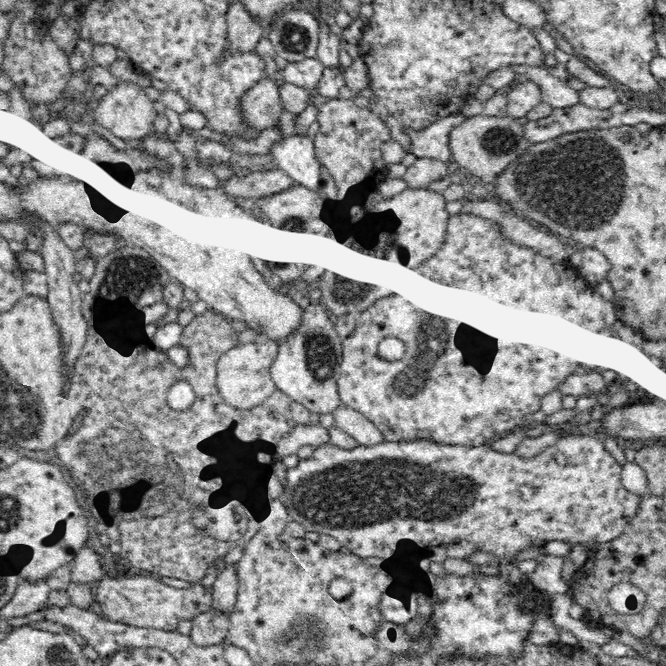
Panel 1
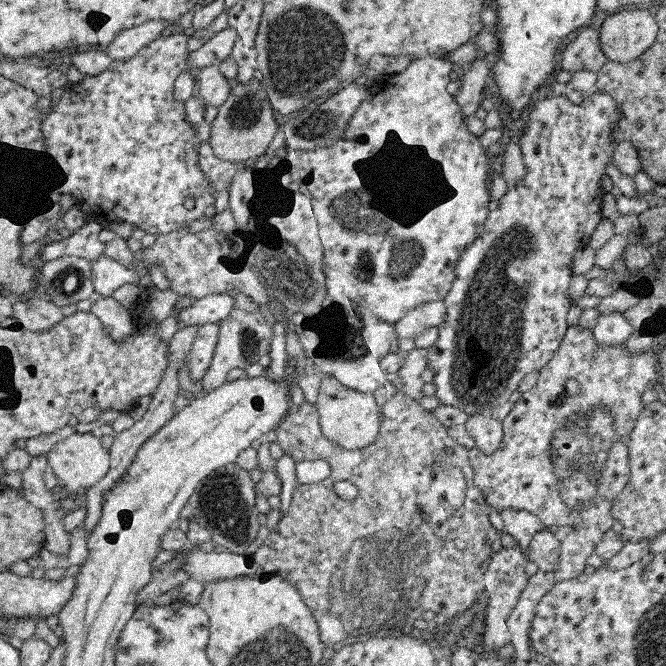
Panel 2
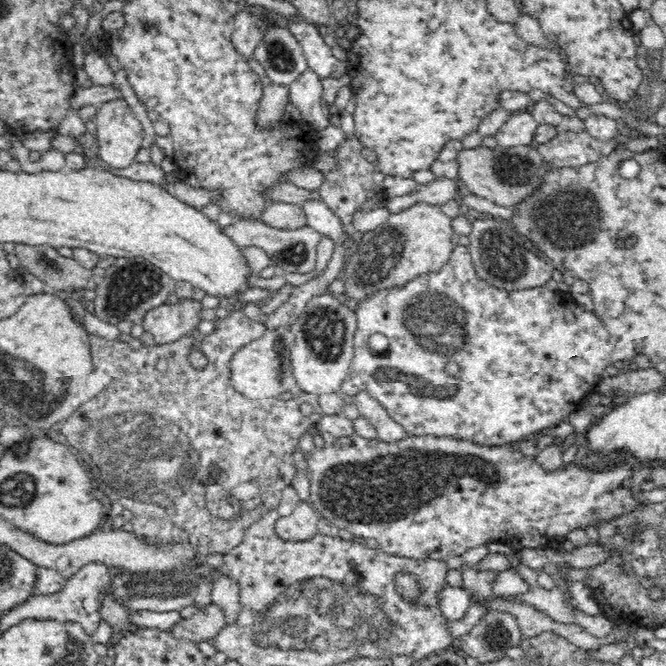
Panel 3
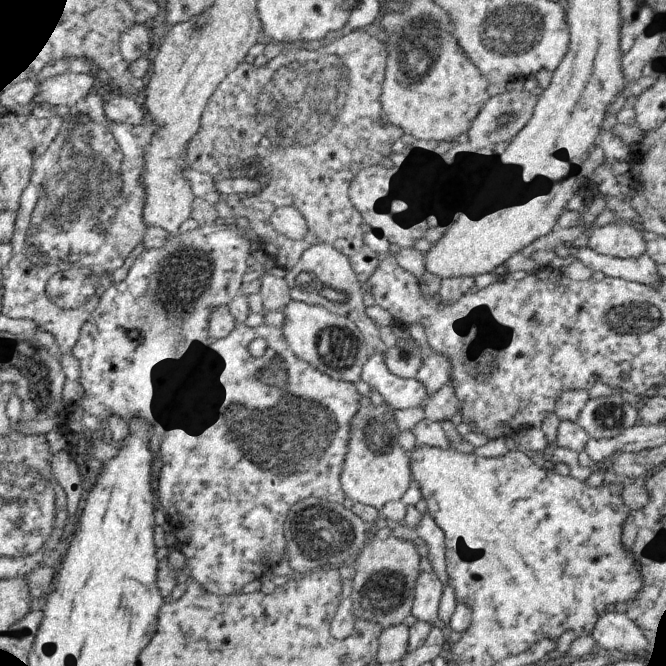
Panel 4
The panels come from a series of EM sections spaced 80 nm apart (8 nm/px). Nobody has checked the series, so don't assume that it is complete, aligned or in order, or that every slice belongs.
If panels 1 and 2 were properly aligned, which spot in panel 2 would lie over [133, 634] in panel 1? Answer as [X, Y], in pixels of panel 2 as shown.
[518, 617]

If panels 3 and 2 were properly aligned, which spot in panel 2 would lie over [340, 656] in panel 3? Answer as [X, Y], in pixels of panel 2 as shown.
[629, 445]

